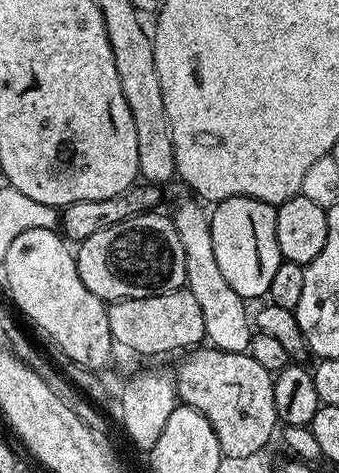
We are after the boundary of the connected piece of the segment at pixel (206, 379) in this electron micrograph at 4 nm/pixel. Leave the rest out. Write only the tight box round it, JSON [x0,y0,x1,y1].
[174,345,278,457]

